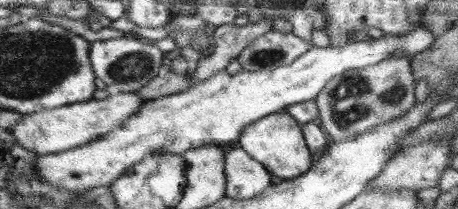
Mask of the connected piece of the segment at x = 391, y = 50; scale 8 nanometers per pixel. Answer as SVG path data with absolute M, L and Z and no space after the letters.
M422 20L421 24L415 26L415 30L412 32L406 32L405 34L388 34L384 33L384 37L380 39L373 38L372 41L351 41L346 46L342 48L332 48L332 47L310 47L306 52L304 52L303 56L300 56L297 60L294 60L292 64L288 64L288 66L282 66L280 68L276 68L276 70L272 71L255 71L250 73L249 71L241 71L236 75L230 75L226 71L220 71L218 73L214 73L214 76L210 77L208 80L201 82L200 84L196 84L194 86L190 86L190 88L186 89L185 91L180 91L171 95L166 95L157 99L151 99L148 101L144 106L142 106L142 110L136 114L136 116L132 116L129 118L128 121L125 122L121 128L114 129L110 133L106 133L105 136L98 137L96 141L89 142L88 145L82 145L72 150L66 150L66 152L62 151L62 154L50 154L50 156L40 156L40 158L36 158L36 170L38 170L38 176L42 178L42 180L46 180L46 182L50 182L54 188L60 188L60 190L70 190L70 192L83 192L90 189L97 189L100 186L108 187L114 181L117 181L124 173L128 172L130 169L133 168L138 162L142 161L146 157L152 157L153 154L158 154L159 152L165 152L166 154L184 154L192 149L200 148L201 146L206 145L220 145L223 147L227 147L228 145L232 145L238 141L239 136L243 129L245 129L248 125L252 125L253 122L260 120L272 113L277 113L280 110L284 110L285 107L290 105L297 105L298 102L304 101L312 101L313 98L316 98L316 95L323 89L323 86L326 86L326 83L334 76L340 76L344 72L354 69L354 68L366 68L368 66L373 66L374 64L378 64L382 60L387 60L390 57L396 56L397 54L410 54L413 57L416 54L420 54L423 50L430 47L431 44L436 40L433 32L423 26L424 20Z

